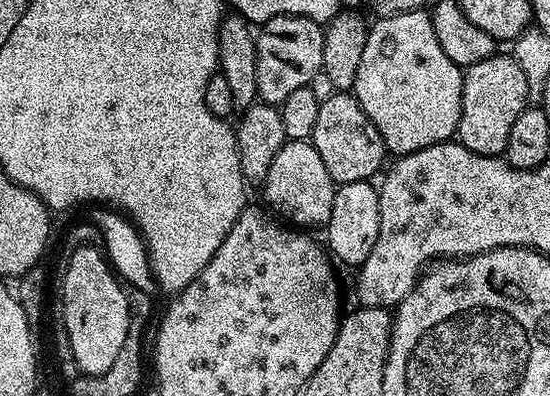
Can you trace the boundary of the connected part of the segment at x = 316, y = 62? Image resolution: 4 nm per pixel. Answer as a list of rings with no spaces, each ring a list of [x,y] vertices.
[[[272,17],[263,22],[256,38],[258,98],[265,105],[279,106],[294,91],[309,88],[323,67],[324,29],[321,22],[305,17]]]

